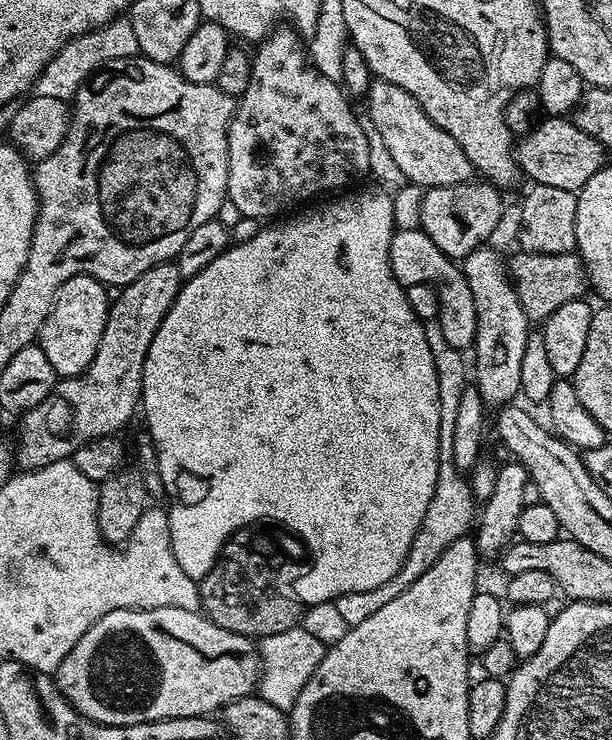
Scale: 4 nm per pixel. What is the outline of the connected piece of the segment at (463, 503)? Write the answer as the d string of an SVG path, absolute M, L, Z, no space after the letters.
M440 428L438 438L440 439L438 482L434 486L434 498L430 498L430 506L426 506L426 514L422 517L422 526L418 526L418 534L414 534L410 554L406 554L406 562L402 562L402 570L398 570L398 574L394 574L394 578L390 578L390 582L386 582L382 586L374 586L374 590L358 590L354 594L342 594L334 601L336 616L344 623L344 626L366 622L366 618L374 618L377 610L382 610L382 606L386 606L386 602L398 598L398 594L402 594L402 590L414 586L414 582L418 582L418 578L422 578L422 574L426 574L426 570L430 570L430 566L434 566L434 562L438 562L438 558L442 558L442 554L446 554L446 550L450 546L454 546L454 542L465 539L467 532L464 531L468 527L469 529L473 527L472 486L455 466L454 428L448 428L448 432L444 432Z

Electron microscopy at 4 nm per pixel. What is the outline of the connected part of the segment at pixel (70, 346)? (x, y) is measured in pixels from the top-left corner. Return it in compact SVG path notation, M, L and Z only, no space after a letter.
M75 276L70 278L56 291L52 309L42 322L38 343L40 349L50 358L57 377L80 376L94 362L98 346L102 342L102 330L106 330L110 292L105 285L93 276Z

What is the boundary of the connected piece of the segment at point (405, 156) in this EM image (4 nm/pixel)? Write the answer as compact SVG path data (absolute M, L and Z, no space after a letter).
M373 79L368 85L366 115L378 128L382 139L394 158L395 165L402 170L405 181L421 186L424 190L438 186L467 184L473 179L474 169L470 158L462 154L462 146L438 127L418 106L410 94L385 80Z

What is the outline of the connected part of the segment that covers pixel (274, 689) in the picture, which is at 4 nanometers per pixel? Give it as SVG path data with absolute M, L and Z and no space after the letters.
M284 626L278 634L265 636L259 641L260 679L258 695L278 710L287 713L298 702L298 694L310 682L316 667L322 662L326 651L323 644L312 632L301 626Z

